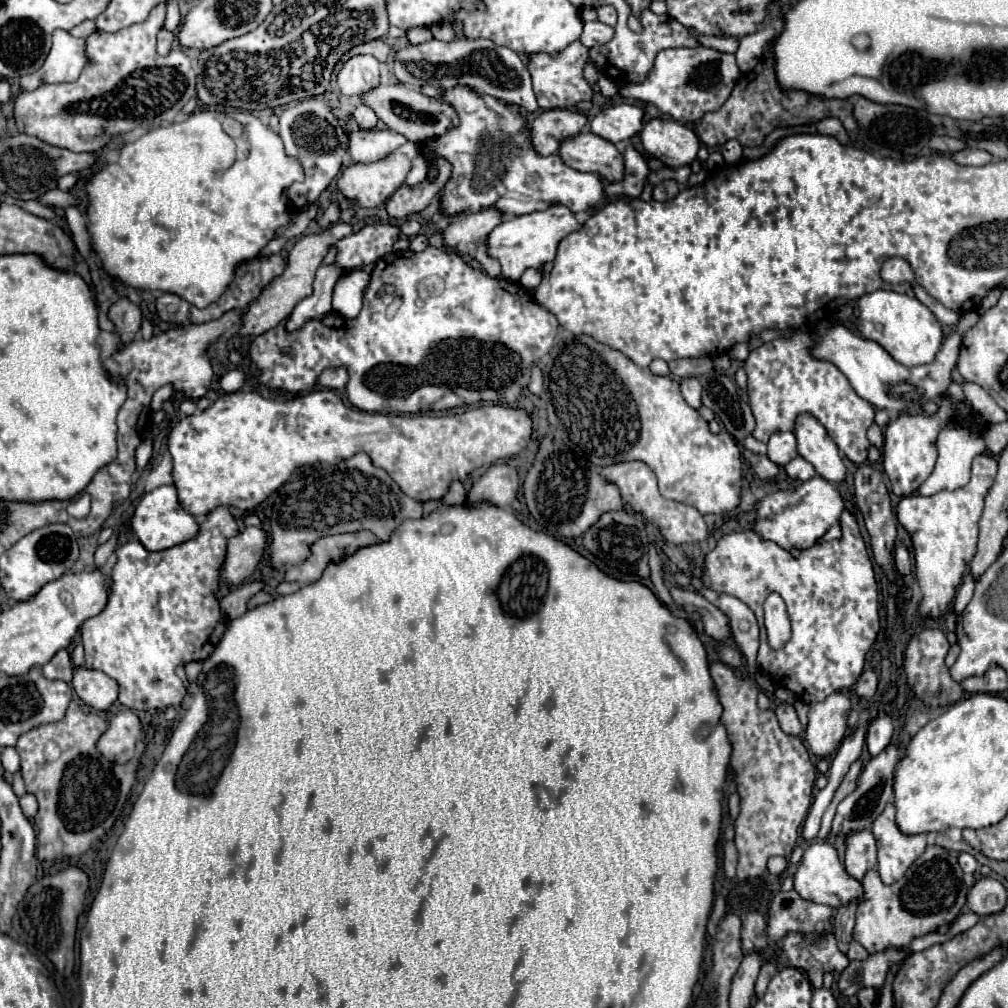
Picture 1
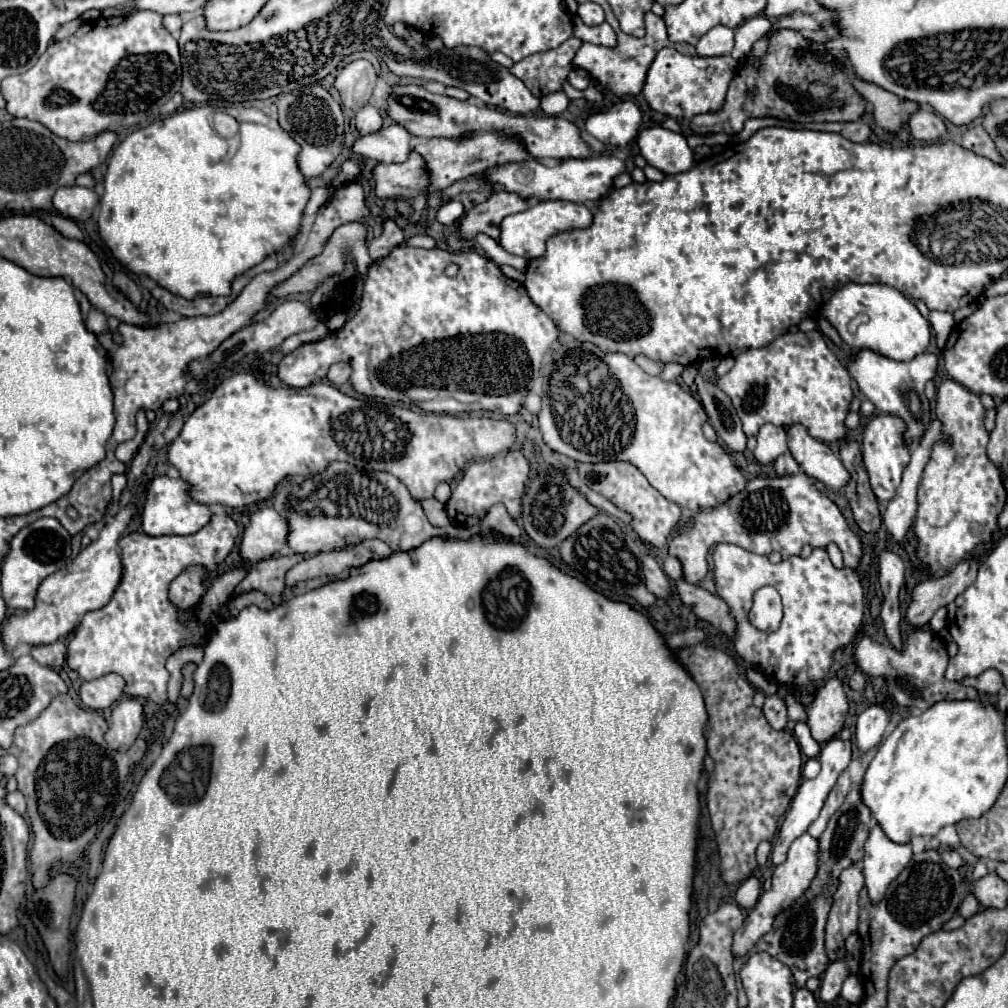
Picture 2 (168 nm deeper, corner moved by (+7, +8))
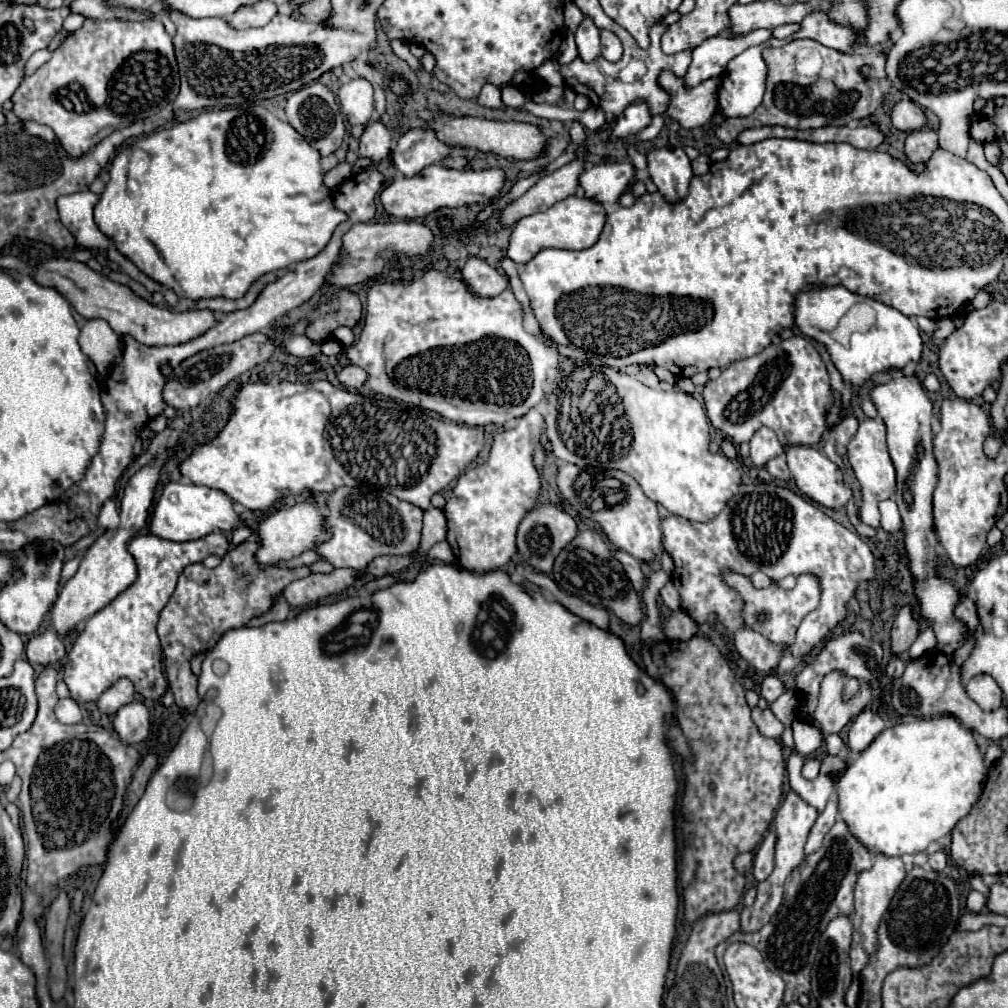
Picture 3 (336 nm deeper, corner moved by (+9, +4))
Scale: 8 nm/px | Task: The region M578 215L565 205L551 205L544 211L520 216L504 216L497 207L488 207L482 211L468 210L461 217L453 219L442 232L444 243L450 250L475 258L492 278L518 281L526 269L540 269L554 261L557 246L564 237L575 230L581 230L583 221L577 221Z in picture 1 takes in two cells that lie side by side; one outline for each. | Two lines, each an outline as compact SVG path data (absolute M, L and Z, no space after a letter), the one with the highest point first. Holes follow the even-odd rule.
M551 205L544 211L537 211L520 216L506 216L488 237L488 253L499 260L504 279L518 281L526 269L540 269L554 261L557 246L564 237L575 230L581 230L583 221L577 221L578 215L565 205Z
M488 207L482 211L468 210L461 217L453 219L442 232L444 243L450 250L475 258L492 278L502 277L499 260L488 253L489 233L504 221L504 214L497 207Z

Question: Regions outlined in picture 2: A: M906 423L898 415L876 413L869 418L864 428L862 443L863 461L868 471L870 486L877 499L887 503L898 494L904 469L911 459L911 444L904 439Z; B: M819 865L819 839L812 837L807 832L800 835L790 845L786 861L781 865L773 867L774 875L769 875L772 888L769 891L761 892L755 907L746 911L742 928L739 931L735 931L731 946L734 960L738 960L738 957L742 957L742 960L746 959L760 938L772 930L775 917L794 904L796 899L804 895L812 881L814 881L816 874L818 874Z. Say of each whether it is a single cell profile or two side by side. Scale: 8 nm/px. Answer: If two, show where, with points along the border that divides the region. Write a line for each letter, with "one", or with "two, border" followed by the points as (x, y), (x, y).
A: one
B: one

